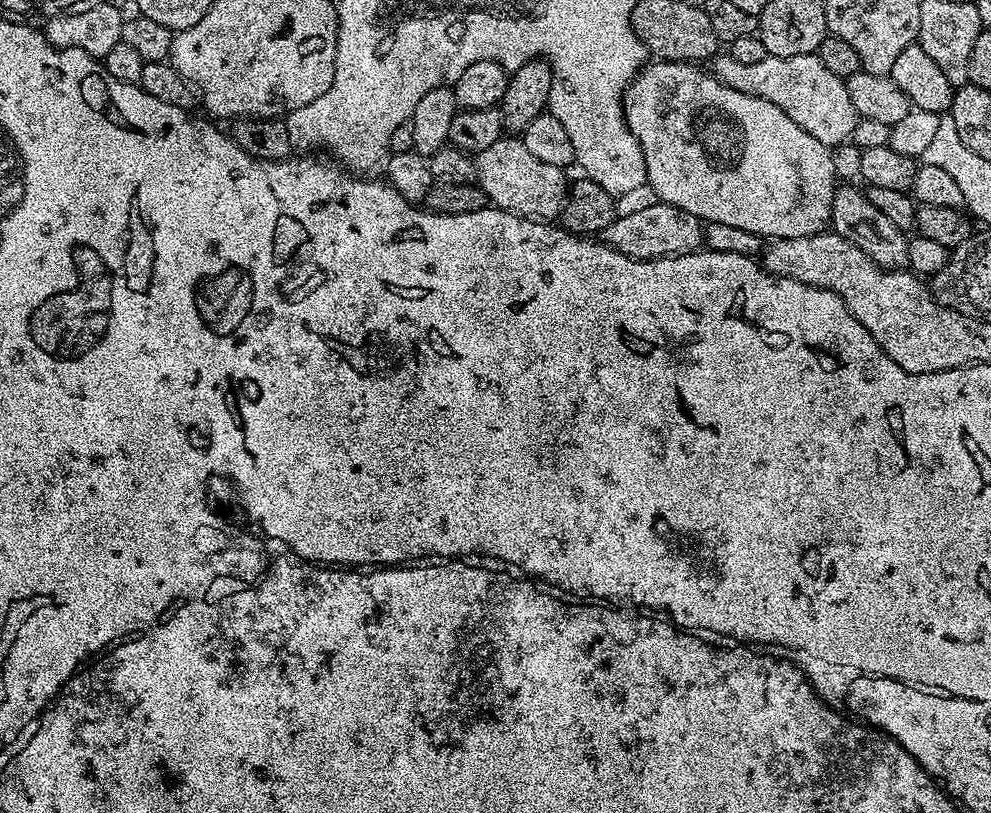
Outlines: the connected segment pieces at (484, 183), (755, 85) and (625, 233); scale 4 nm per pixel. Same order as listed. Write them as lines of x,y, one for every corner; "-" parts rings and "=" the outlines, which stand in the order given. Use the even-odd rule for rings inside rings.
501,138
494,142
494,146
486,146
486,150
475,153
476,161
476,183
480,189
488,195
489,205
498,207
504,212
513,212
515,216
526,216
530,220
542,220
552,222
564,211
564,202
570,191
570,179
568,172
558,166
549,166
534,158
530,150
526,150
523,139
=
816,54
794,58
768,55
762,62
753,64
739,64
724,58
718,76
739,92
748,92
766,102
774,102
778,110
786,114
786,118
794,118
794,122
798,122
806,134
818,138
818,142
823,144
837,146
845,143
857,126
854,102
850,102
844,80
826,70
=
656,204
646,207
635,214
617,215
606,230
602,230
599,239
606,246
618,250
635,260
657,260
663,256
685,256
691,252
701,251
704,243
704,224
694,214
678,210
678,206

